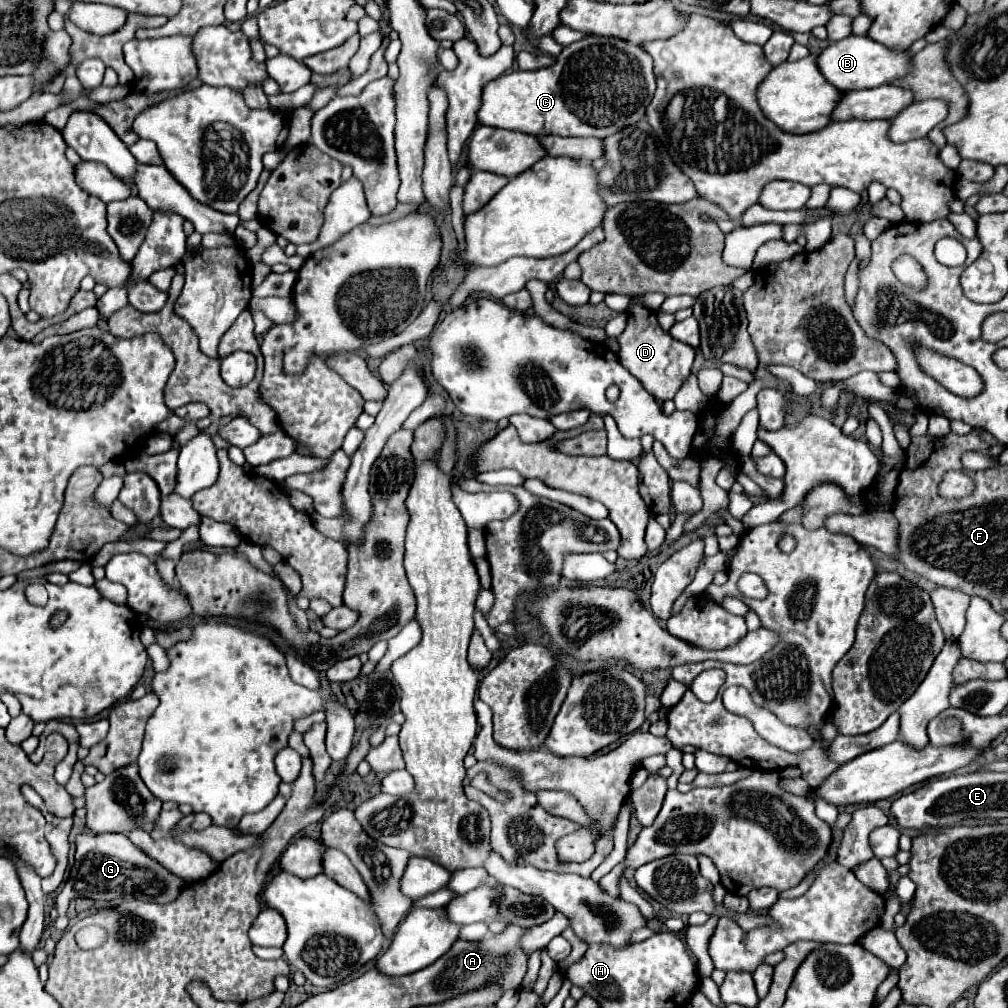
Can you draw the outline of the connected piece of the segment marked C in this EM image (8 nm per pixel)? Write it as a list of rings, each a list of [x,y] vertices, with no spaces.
[[[588,35],[588,39],[580,39],[580,41],[574,41],[570,43],[568,47],[562,49],[562,53],[556,57],[556,63],[550,65],[550,67],[544,67],[544,69],[536,69],[536,71],[512,71],[512,73],[506,73],[494,81],[490,81],[486,87],[484,87],[484,93],[482,93],[482,107],[478,111],[478,121],[482,125],[490,125],[490,127],[500,127],[500,129],[514,129],[514,131],[524,131],[524,133],[530,133],[530,135],[562,135],[562,137],[610,137],[618,131],[622,131],[626,125],[634,125],[638,123],[644,113],[646,113],[646,107],[650,105],[652,97],[654,97],[654,91],[656,91],[656,79],[654,79],[654,63],[652,63],[652,57],[640,47],[640,45],[634,45],[634,43],[628,43],[628,41],[622,41],[622,39],[616,39],[616,37],[598,37],[598,35]]]

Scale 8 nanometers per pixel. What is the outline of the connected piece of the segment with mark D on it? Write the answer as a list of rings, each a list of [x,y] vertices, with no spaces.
[[[640,305],[628,309],[628,327],[618,337],[618,343],[620,343],[620,351],[618,351],[620,365],[628,369],[658,401],[674,399],[674,395],[690,375],[692,361],[696,355],[694,347],[674,341],[668,333],[660,329],[656,321],[656,313]]]

